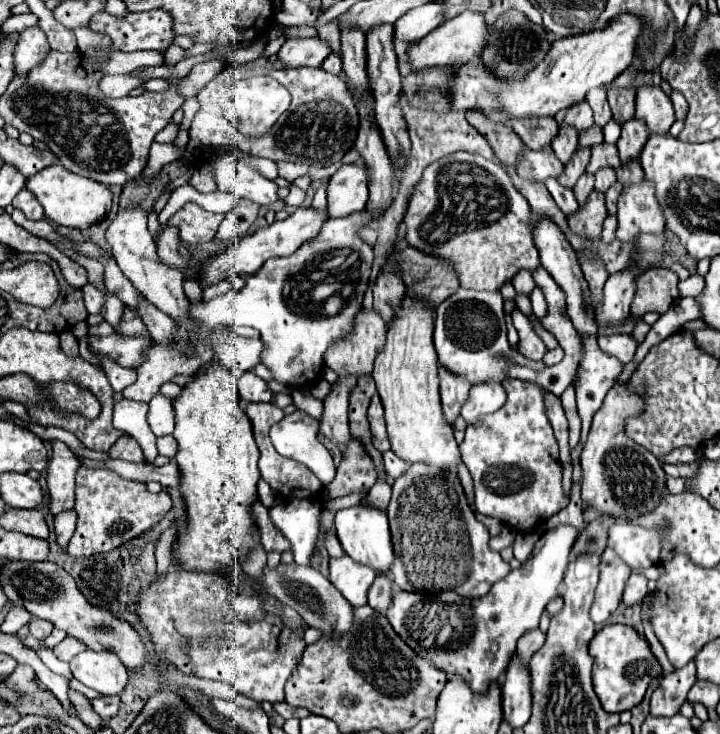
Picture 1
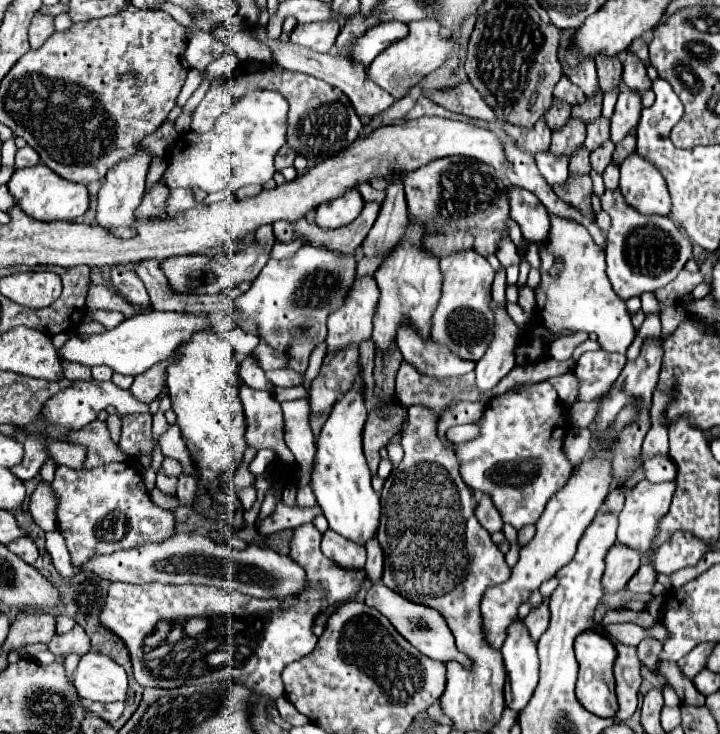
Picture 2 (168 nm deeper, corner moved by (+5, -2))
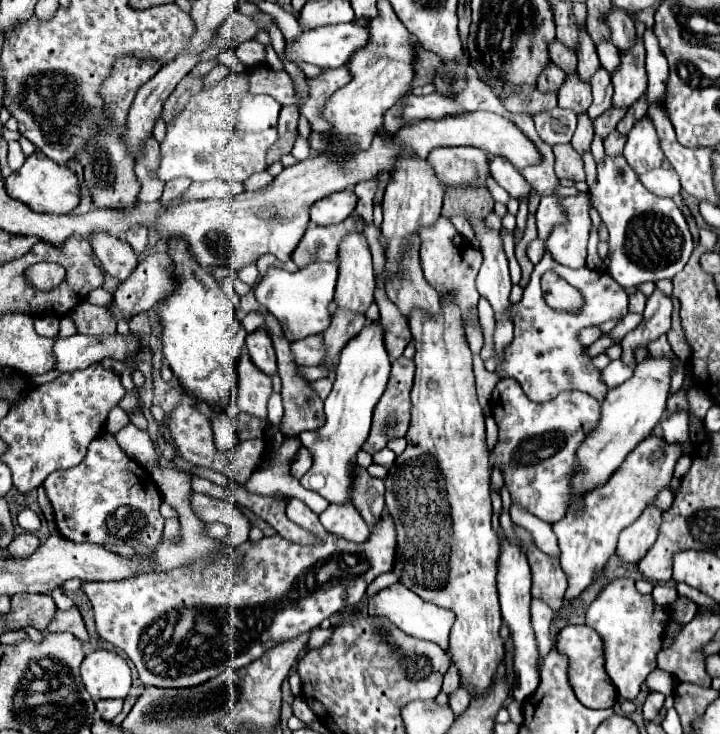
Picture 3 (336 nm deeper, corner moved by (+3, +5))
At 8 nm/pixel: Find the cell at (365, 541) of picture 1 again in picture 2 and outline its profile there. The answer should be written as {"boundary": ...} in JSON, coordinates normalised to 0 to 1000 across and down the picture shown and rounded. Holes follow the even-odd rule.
{"boundary":[[[497,515],[489,523],[489,529],[464,550],[444,594],[439,597],[439,619],[436,619],[436,643],[433,643],[433,654],[431,654],[431,665],[442,681],[442,689],[447,692],[458,719],[497,741],[508,741],[525,719],[525,706],[528,706],[528,678],[525,673],[517,668],[514,659],[514,638],[508,632],[506,616],[503,616],[503,586],[506,586],[506,575],[511,569],[511,559],[503,542],[503,515]]]}

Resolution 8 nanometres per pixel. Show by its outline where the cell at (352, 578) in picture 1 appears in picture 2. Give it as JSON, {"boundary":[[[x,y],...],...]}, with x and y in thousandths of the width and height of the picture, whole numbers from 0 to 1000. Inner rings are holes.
{"boundary":[[[458,719],[447,728],[447,752],[478,774],[506,774],[508,768],[508,747],[464,728]]]}

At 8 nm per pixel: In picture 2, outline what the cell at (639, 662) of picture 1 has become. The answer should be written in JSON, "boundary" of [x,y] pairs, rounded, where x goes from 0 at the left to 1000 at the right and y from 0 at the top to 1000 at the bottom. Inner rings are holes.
{"boundary":[[[814,858],[797,872],[797,886],[800,886],[800,899],[806,905],[806,918],[803,918],[803,932],[800,932],[803,956],[828,975],[836,975],[836,978],[853,975],[858,967],[856,943],[853,943],[853,921],[850,921],[850,907],[856,899],[853,880],[847,877],[842,866],[825,858]]]}

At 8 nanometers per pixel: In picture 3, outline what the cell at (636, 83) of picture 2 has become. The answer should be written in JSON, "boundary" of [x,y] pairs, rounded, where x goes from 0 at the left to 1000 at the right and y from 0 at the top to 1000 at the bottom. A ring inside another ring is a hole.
{"boundary":[[[850,10],[850,15],[844,18],[844,34],[850,37],[850,59],[861,69],[872,69],[881,64],[883,37],[875,20],[867,20],[864,15],[856,15],[856,10]]]}

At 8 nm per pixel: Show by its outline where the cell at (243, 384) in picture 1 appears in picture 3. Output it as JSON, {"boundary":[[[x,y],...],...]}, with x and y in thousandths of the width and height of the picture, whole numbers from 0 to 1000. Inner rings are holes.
{"boundary":[[[367,448],[347,454],[342,459],[342,473],[344,473],[344,484],[350,489],[350,495],[369,511],[381,511],[383,508],[383,484],[381,484],[381,473],[378,465],[372,459],[372,454]]]}

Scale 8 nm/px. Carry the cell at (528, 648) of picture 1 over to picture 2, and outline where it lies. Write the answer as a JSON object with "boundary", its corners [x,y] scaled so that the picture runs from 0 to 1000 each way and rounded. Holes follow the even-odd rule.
{"boundary":[[[756,815],[750,826],[736,831],[736,837],[728,842],[728,850],[733,853],[736,866],[742,872],[747,872],[756,864],[756,858],[761,856],[761,847],[764,847],[764,828],[761,828],[761,815]]]}

